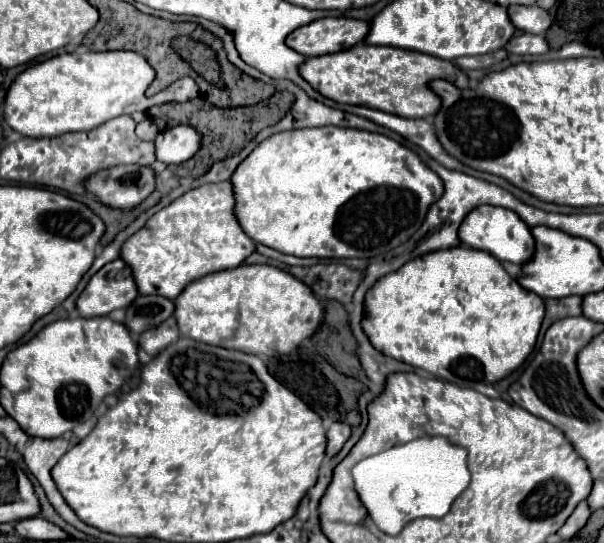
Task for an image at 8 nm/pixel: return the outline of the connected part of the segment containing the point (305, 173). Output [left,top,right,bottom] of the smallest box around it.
[232,127,444,257]

